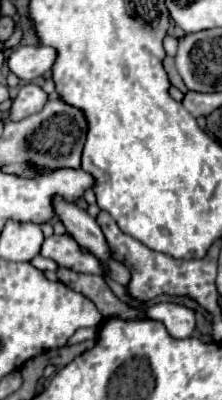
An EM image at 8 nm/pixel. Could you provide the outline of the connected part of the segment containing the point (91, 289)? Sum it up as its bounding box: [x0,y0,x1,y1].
[58,269,146,319]

